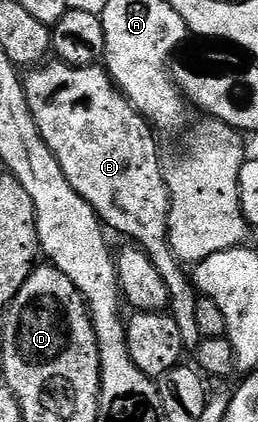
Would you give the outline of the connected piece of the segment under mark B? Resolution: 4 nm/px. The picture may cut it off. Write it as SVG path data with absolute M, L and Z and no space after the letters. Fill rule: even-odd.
M52 60L29 69L23 75L22 81L26 104L34 116L34 124L38 124L42 140L46 140L46 148L50 148L58 164L62 164L62 172L66 172L70 188L74 188L74 192L78 192L78 196L82 196L82 200L86 200L86 204L94 208L94 212L109 231L117 230L118 233L133 238L131 241L148 254L150 261L162 276L163 283L169 289L167 309L178 324L178 332L182 332L185 351L197 351L202 341L198 332L198 291L189 271L188 274L184 271L187 269L170 248L170 196L166 166L163 161L160 163L160 146L155 138L157 135L148 119L132 107L130 99L116 87L107 69L100 64L71 66L59 60Z

